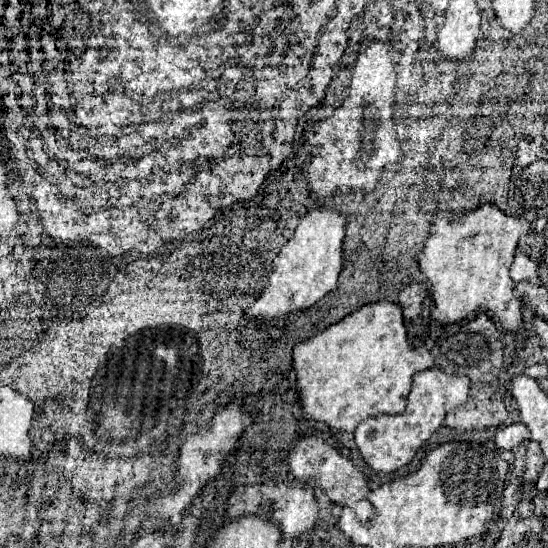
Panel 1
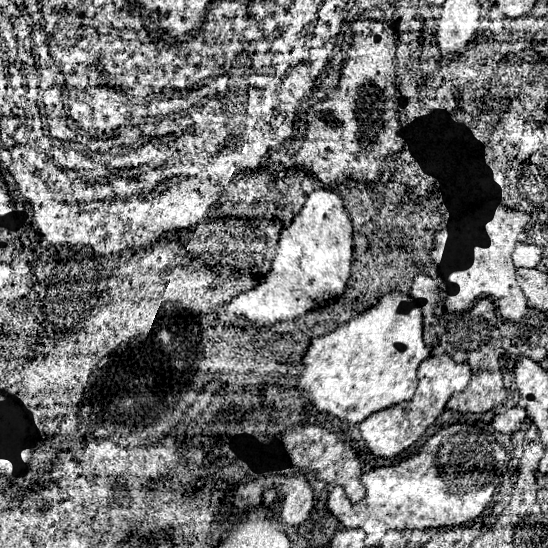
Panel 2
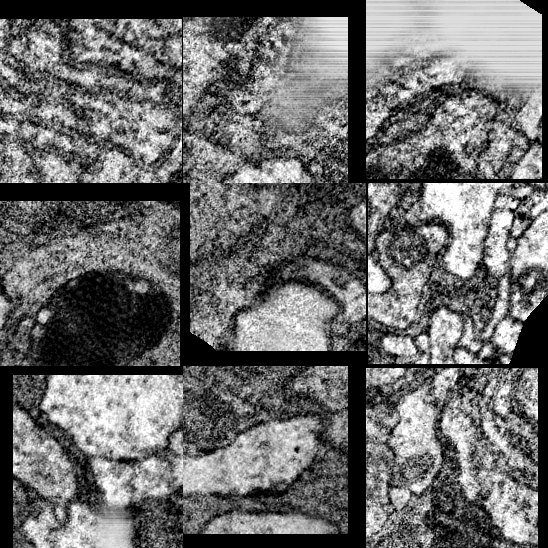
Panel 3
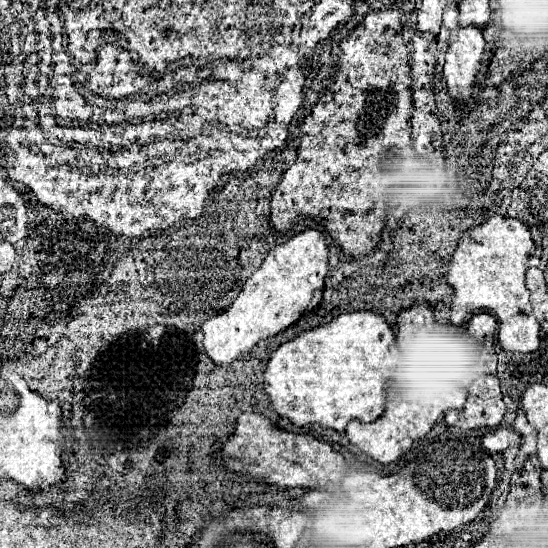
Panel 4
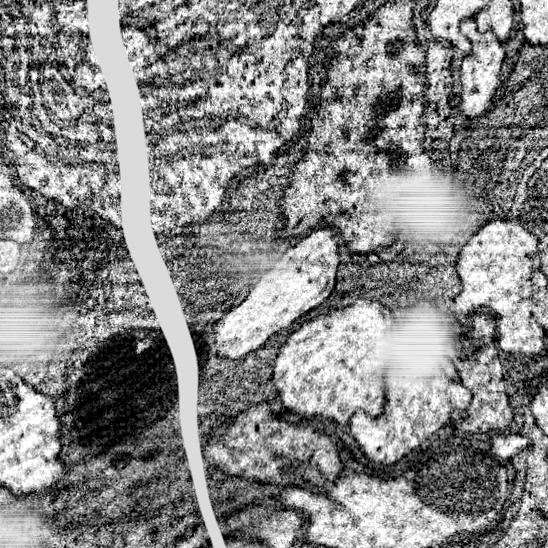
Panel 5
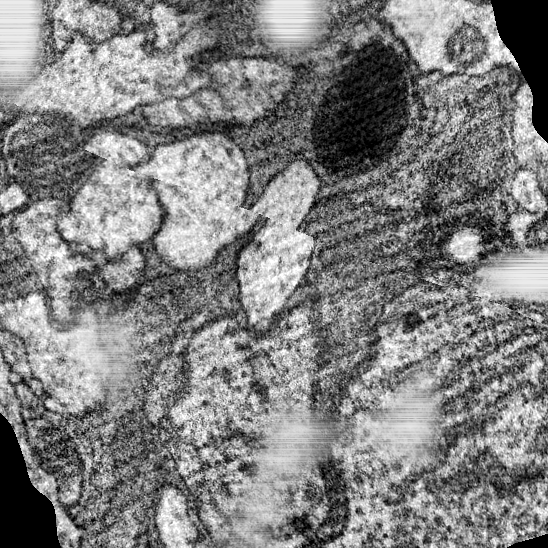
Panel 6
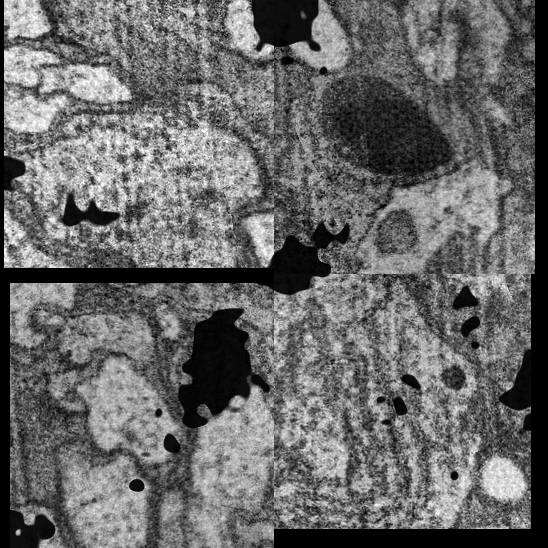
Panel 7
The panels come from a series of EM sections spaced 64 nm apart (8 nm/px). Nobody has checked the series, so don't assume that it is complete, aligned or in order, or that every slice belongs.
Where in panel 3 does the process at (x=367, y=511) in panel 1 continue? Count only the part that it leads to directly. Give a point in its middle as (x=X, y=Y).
(x=35, y=458)

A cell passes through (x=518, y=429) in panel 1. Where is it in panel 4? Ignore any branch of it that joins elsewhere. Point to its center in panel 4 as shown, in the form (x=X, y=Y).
(x=497, y=441)

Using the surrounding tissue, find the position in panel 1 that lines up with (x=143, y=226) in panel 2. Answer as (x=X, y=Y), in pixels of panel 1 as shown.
(x=150, y=226)

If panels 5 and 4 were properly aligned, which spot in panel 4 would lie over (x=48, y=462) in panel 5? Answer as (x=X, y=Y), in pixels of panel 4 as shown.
(x=57, y=462)

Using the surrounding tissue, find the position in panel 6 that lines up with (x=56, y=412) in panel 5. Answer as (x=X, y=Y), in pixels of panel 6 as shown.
(x=417, y=61)

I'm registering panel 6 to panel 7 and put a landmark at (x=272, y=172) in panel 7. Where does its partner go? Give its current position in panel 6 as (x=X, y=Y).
(x=206, y=309)

